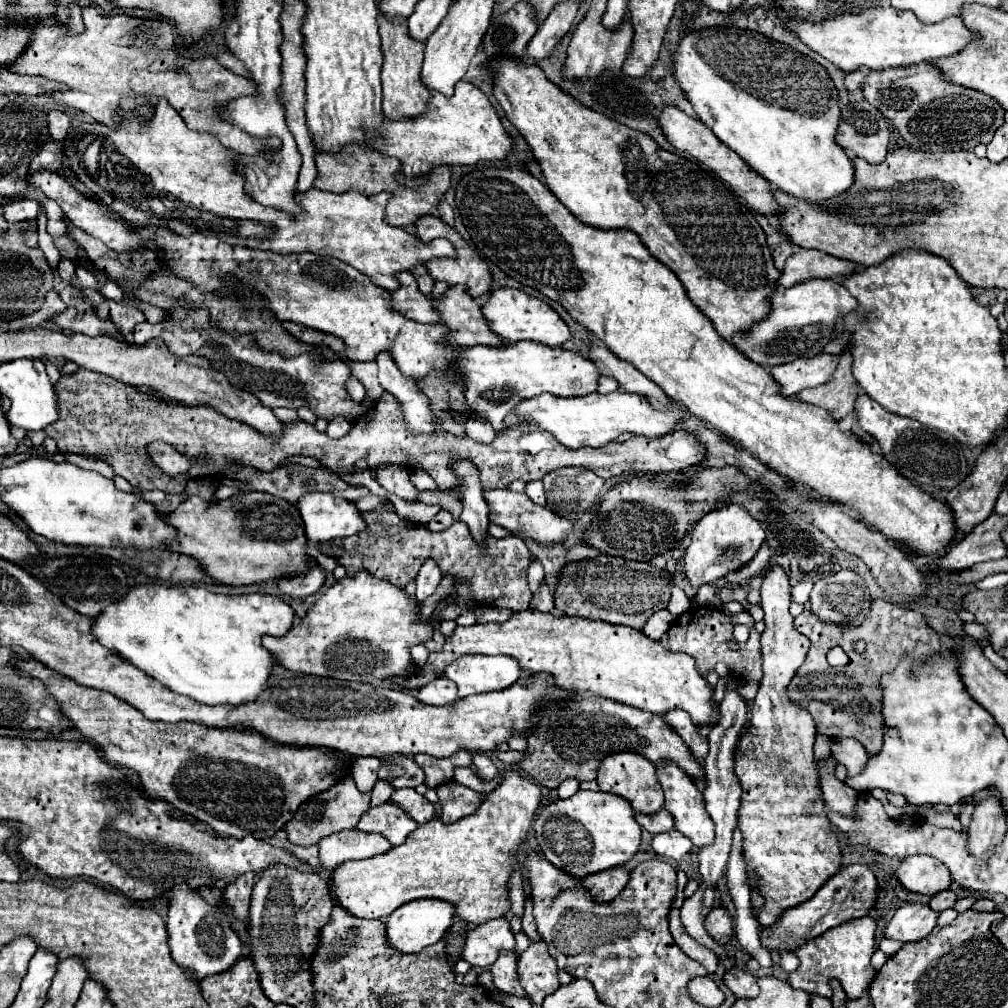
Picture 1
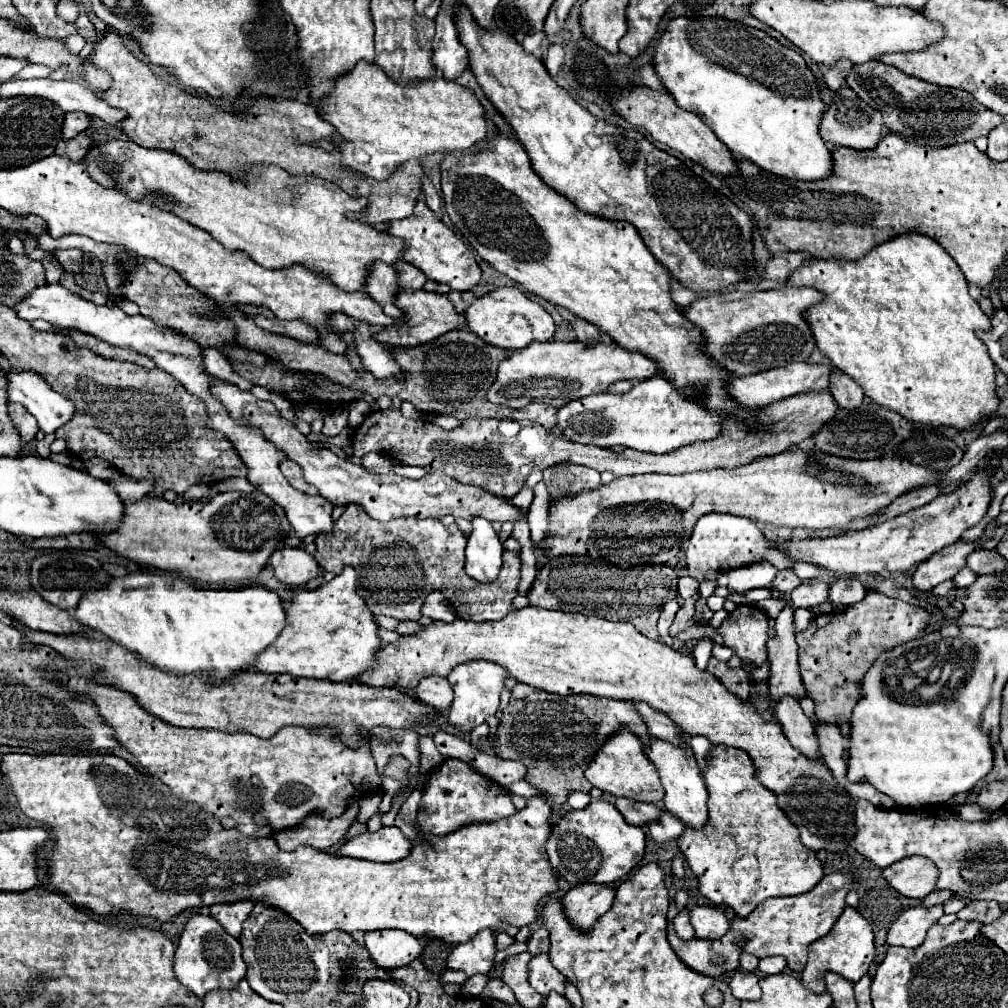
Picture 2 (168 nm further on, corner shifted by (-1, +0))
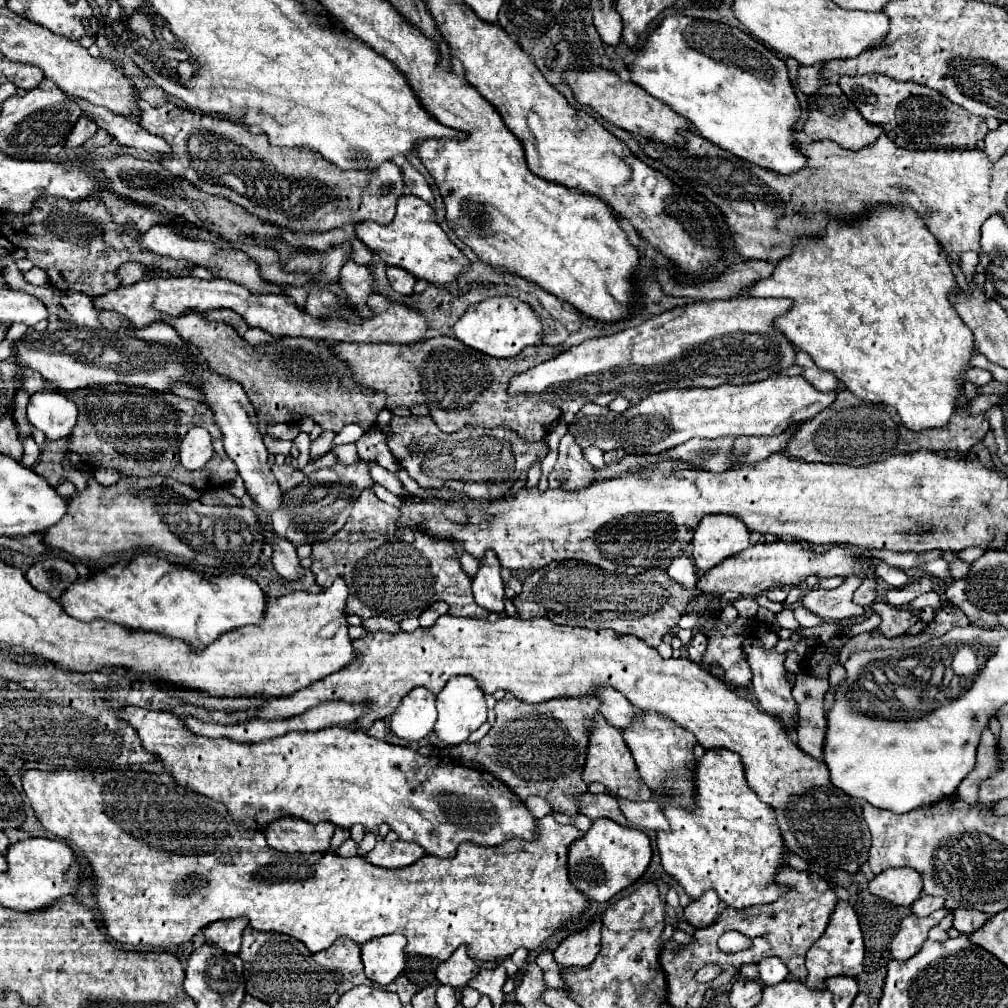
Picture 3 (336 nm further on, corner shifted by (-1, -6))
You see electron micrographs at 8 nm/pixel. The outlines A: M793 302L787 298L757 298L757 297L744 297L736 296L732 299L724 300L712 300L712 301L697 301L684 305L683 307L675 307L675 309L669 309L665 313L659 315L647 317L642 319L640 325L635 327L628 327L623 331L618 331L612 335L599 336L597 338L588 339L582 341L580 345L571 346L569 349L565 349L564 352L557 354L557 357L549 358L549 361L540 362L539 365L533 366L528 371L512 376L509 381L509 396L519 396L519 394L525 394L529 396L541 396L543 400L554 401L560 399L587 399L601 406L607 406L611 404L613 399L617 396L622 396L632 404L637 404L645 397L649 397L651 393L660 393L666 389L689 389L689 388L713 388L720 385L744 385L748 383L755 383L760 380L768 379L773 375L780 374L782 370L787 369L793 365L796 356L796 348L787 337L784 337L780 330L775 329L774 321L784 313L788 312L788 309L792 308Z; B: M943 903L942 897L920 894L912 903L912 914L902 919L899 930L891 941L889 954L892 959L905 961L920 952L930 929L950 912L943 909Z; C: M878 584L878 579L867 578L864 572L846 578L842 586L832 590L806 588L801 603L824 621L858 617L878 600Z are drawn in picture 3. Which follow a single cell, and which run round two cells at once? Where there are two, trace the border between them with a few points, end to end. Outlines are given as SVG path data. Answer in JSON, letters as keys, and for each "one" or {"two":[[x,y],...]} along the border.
{"A":"one","B":{"two":[[942,908],[937,908],[924,916],[912,914]]},"C":{"two":[[866,578],[852,594],[852,600],[866,608]]}}

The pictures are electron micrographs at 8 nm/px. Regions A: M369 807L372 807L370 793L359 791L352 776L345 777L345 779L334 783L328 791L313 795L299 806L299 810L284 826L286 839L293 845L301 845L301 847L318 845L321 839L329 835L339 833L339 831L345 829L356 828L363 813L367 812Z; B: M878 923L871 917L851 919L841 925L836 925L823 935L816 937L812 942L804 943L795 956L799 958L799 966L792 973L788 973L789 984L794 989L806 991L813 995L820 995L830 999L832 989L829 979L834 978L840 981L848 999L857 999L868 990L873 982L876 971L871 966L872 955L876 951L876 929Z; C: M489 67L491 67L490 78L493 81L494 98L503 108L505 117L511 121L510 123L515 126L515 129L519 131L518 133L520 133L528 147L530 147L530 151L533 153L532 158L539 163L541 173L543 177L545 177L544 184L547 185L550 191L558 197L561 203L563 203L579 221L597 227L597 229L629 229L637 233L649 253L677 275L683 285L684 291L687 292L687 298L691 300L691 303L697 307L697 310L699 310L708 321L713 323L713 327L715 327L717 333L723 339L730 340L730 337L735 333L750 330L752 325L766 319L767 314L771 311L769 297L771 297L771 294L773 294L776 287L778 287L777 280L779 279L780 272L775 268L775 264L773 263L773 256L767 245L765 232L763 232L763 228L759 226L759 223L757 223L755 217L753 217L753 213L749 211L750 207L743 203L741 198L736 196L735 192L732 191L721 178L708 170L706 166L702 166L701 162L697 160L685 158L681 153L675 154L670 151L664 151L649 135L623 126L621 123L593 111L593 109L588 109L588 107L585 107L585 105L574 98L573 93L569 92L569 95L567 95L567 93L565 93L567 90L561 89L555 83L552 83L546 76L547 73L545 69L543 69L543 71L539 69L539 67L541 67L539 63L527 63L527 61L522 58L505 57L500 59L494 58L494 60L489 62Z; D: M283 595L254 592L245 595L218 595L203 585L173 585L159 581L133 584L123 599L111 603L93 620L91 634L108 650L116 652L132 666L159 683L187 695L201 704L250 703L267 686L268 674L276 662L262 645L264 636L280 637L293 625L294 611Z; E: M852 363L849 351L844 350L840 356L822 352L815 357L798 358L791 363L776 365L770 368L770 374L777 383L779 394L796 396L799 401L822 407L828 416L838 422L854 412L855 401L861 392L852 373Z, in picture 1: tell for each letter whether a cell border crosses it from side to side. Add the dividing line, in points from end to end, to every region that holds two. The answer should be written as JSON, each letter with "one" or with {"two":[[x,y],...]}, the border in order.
{"A":"one","B":"one","C":"one","D":"one","E":{"two":[[840,356],[832,374],[825,382],[803,388],[796,396]]}}

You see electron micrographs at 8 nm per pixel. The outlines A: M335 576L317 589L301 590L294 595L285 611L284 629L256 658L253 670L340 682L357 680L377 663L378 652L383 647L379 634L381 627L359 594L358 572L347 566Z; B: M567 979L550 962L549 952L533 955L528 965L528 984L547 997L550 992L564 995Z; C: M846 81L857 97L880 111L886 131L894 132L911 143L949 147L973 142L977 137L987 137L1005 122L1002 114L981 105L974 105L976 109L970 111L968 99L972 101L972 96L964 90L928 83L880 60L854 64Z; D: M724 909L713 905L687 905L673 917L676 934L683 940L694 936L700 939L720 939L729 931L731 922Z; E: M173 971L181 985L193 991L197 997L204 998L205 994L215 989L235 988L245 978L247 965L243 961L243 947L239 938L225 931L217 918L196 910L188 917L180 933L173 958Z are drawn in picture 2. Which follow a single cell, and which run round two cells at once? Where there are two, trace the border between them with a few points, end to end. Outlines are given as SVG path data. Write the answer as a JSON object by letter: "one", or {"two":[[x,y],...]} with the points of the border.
{"A":"one","B":"one","C":"one","D":{"two":[[690,907],[689,923],[695,935]]},"E":"one"}

